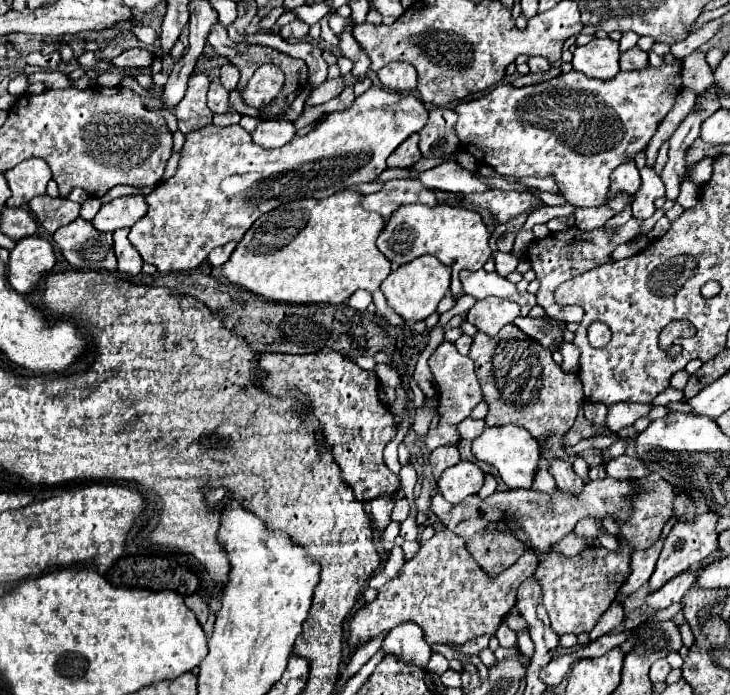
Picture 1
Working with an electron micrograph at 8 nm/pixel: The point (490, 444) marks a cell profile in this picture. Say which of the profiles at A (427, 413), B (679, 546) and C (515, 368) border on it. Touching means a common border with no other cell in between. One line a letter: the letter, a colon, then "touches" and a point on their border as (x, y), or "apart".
A: apart
B: apart
C: touches (516, 425)

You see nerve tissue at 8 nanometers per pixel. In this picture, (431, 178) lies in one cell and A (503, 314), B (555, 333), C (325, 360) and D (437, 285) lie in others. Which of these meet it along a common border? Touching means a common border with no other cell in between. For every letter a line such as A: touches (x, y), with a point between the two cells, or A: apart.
A: apart
B: apart
C: apart
D: apart

